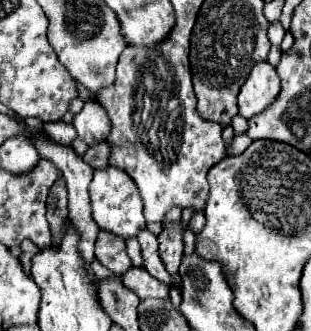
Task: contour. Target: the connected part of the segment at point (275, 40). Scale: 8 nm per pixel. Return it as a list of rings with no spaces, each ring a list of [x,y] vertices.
[[[280,22],[270,24],[270,28],[268,28],[268,40],[272,42],[272,46],[280,46],[284,34],[286,34],[286,32],[284,32],[284,28],[280,26]]]

